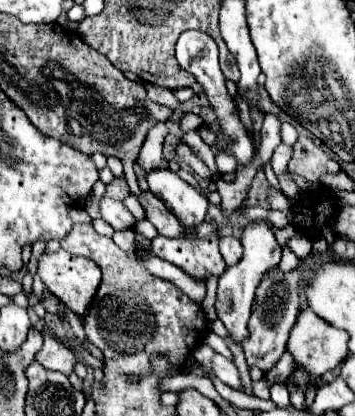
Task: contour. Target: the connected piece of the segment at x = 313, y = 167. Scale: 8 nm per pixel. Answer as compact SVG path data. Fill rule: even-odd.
M299 136L293 150L295 152L293 152L293 158L289 160L289 170L301 174L309 182L319 182L319 178L327 172L339 172L337 160L329 158L307 136Z

